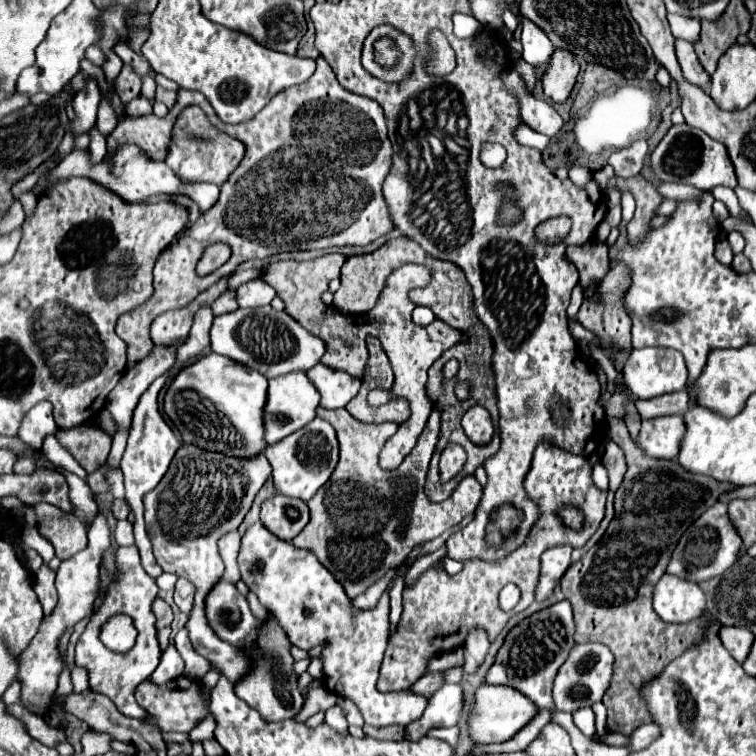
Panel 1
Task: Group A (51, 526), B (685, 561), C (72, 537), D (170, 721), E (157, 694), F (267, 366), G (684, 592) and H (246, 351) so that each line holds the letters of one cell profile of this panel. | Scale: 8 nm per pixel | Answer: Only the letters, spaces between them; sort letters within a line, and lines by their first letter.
A C
B
D E
F H
G

